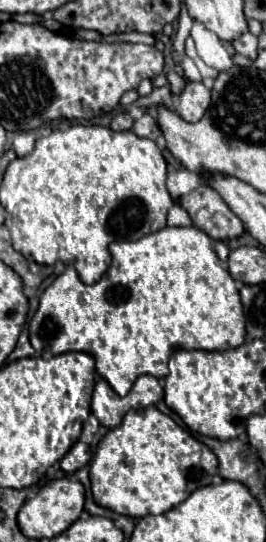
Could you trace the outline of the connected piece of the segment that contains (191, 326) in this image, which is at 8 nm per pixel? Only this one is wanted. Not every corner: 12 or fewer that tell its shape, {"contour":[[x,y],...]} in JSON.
{"contour":[[199,228],[113,242],[29,322],[119,396],[175,350],[245,342],[235,280]]}

